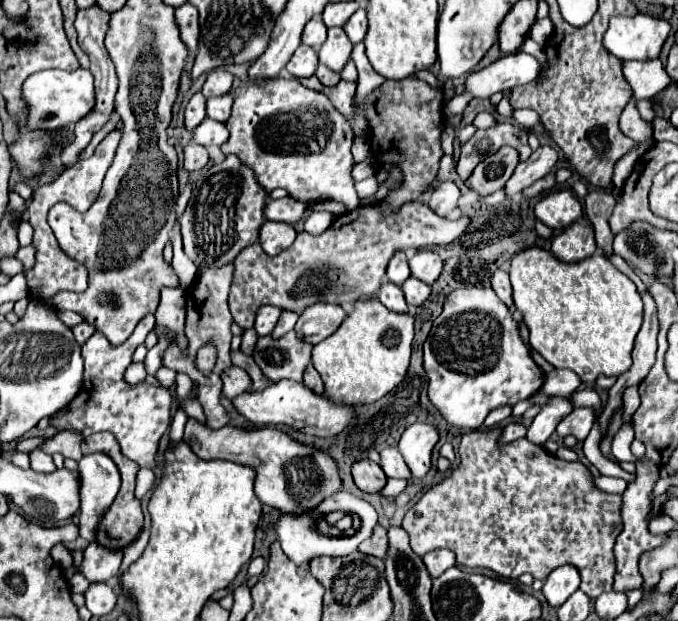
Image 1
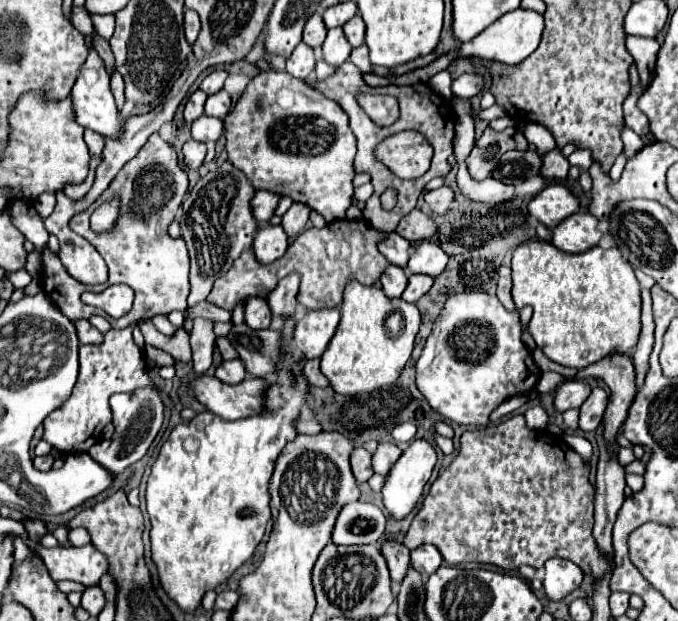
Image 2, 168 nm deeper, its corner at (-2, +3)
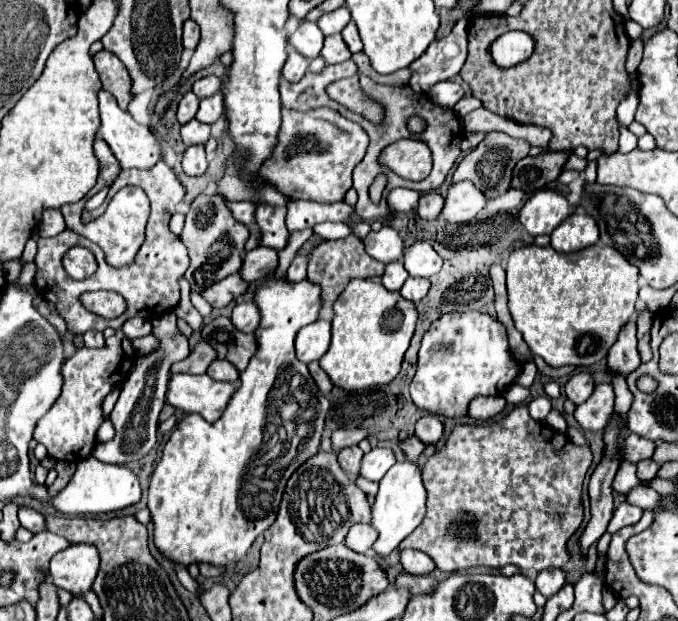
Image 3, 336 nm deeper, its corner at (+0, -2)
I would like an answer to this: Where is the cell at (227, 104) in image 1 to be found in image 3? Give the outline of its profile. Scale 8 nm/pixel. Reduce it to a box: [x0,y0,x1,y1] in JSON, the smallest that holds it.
[197,92,225,124]

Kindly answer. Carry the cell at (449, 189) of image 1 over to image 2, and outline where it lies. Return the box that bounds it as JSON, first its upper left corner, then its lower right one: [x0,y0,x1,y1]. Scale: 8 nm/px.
[423,187,455,215]

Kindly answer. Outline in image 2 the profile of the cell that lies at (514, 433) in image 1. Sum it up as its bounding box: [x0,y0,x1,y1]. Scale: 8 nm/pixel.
[525,405,549,429]

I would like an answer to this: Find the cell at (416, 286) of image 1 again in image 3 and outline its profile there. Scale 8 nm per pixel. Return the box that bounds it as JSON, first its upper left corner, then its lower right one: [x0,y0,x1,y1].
[399,278,429,302]

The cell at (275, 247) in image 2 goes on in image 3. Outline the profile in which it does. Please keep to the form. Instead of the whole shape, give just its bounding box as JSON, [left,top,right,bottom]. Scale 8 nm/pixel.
[239,246,279,282]

